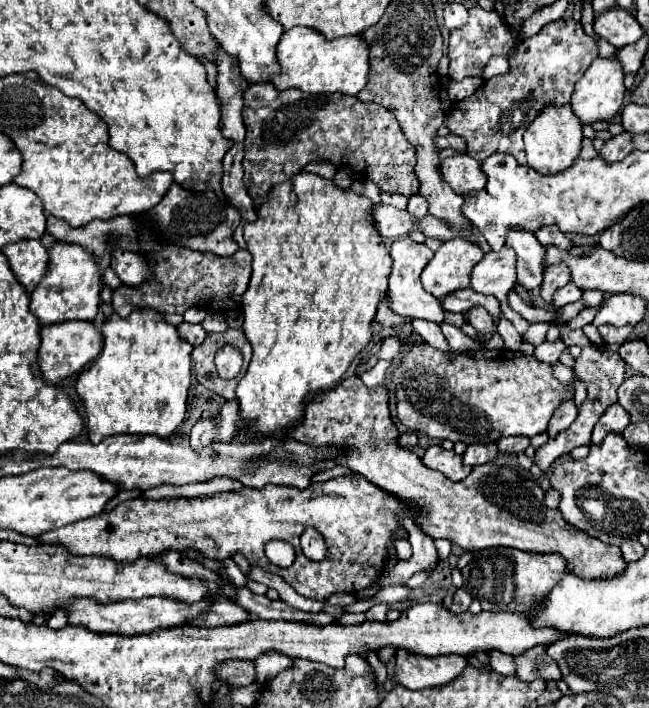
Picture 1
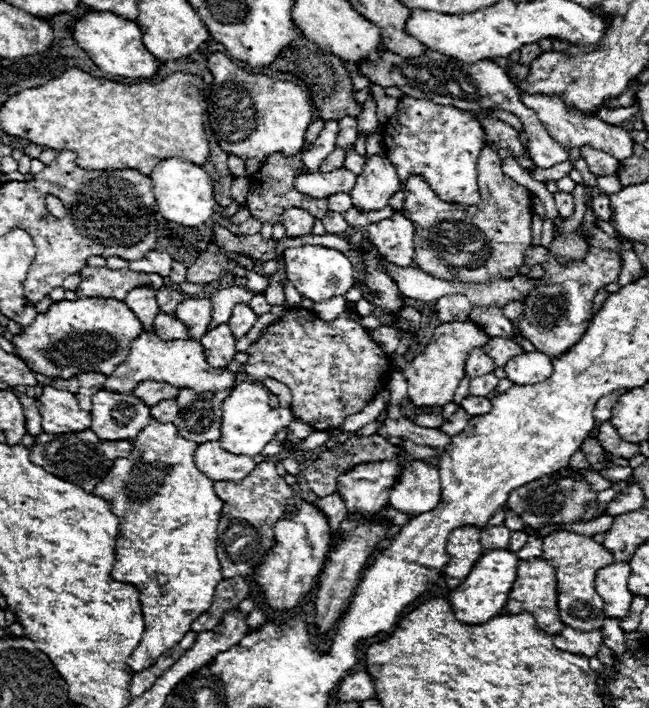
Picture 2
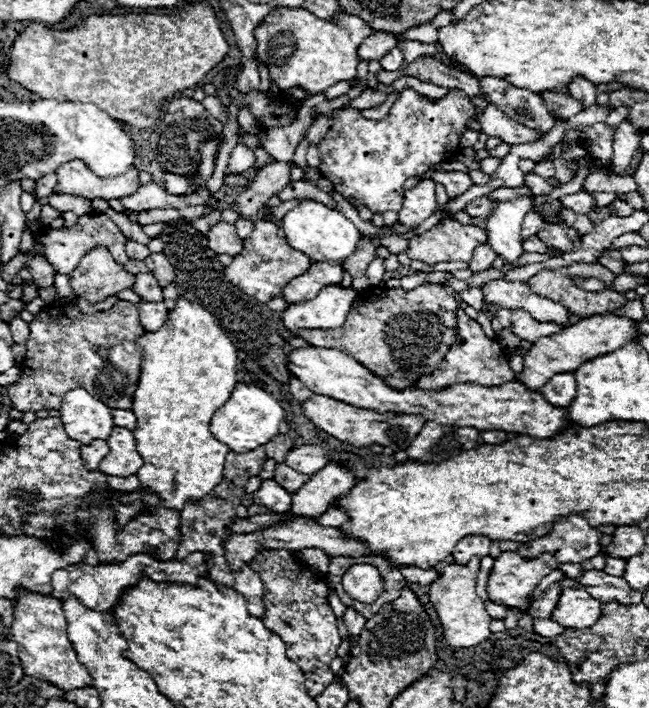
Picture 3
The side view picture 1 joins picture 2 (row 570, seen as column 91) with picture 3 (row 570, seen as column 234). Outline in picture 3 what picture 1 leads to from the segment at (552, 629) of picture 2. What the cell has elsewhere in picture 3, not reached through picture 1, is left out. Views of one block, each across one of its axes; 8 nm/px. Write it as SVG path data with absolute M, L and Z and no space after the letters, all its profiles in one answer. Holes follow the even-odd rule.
M502 552L496 560L494 560L494 568L490 572L490 578L486 582L486 592L488 598L494 604L502 604L502 606L510 606L510 608L520 608L520 610L528 610L530 602L532 602L532 594L536 590L536 586L540 584L540 580L544 576L548 576L554 568L558 568L558 560L552 554L540 554L538 558L530 560L530 558L522 558L516 552Z

